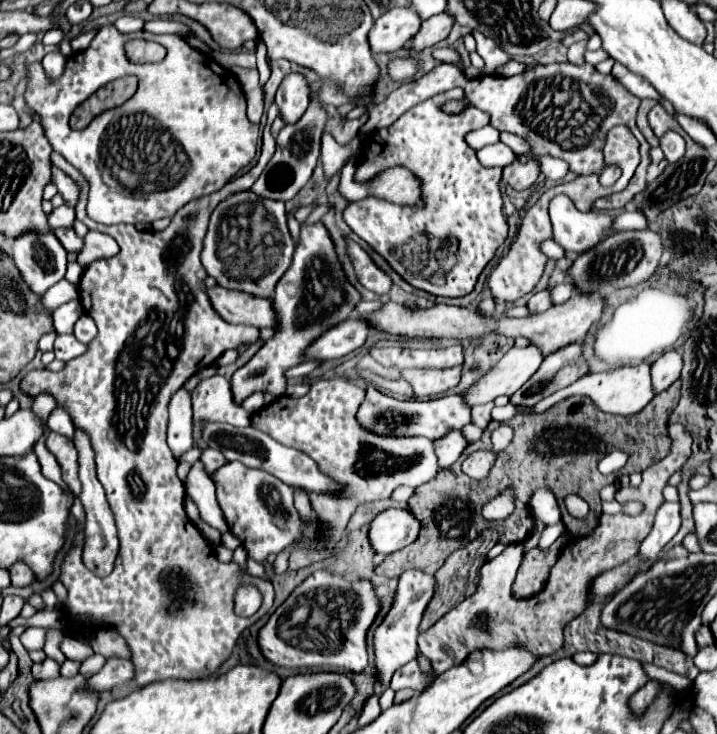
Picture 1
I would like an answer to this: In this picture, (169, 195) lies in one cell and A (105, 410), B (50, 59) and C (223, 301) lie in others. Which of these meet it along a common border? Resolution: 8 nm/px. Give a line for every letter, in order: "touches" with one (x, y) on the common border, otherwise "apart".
A: touches (88, 194)
B: touches (51, 76)
C: apart

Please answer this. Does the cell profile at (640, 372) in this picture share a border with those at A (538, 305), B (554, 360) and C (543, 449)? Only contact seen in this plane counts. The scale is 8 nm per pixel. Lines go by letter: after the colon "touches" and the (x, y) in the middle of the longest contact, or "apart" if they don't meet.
A: apart
B: touches (552, 393)
C: touches (614, 413)

